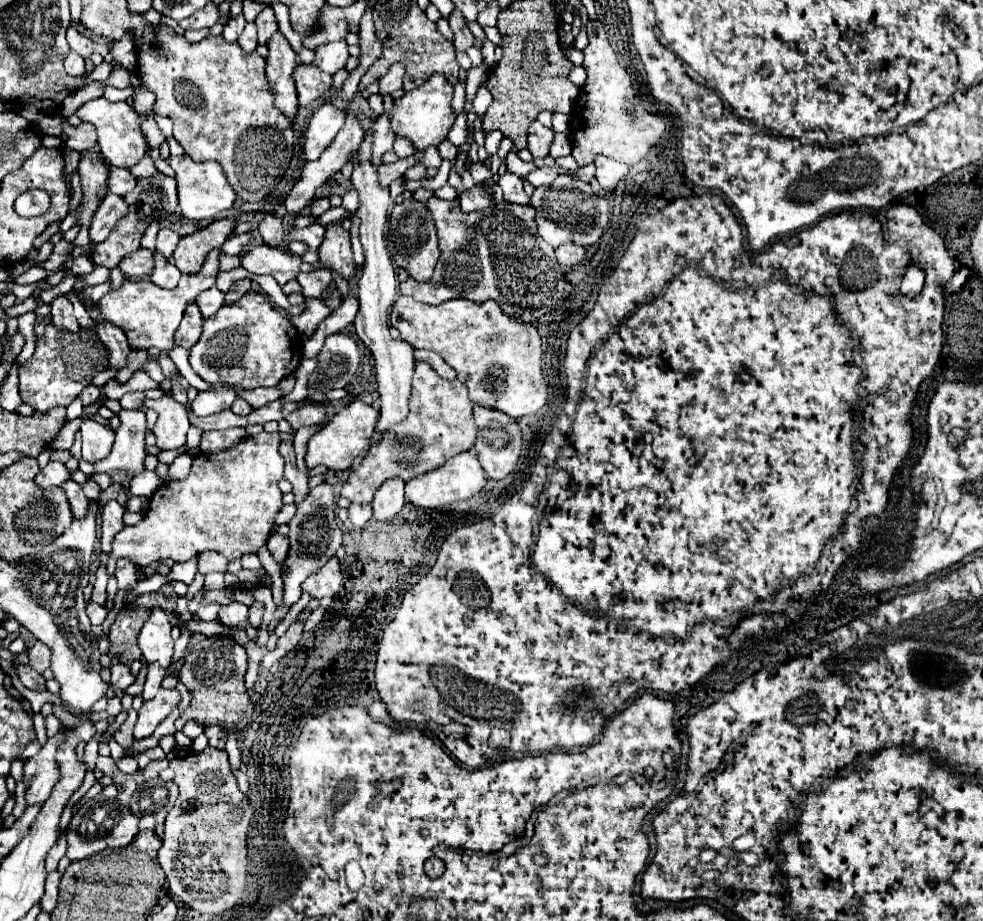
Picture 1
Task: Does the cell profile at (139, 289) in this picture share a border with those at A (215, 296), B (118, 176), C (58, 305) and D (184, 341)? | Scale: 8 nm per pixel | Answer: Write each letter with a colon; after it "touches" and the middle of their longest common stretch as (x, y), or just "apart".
A: touches (202, 292)
B: apart
C: apart
D: touches (181, 321)

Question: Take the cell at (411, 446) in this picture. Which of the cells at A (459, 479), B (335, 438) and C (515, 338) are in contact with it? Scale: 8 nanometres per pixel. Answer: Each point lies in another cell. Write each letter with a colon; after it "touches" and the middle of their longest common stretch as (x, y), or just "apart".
A: touches (438, 466)
B: touches (358, 458)
C: touches (467, 390)

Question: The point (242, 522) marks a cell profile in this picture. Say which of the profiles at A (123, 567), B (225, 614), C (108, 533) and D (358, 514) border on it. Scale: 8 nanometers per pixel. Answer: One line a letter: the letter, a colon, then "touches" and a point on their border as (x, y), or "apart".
A: touches (122, 558)
B: apart
C: touches (114, 538)
D: apart

